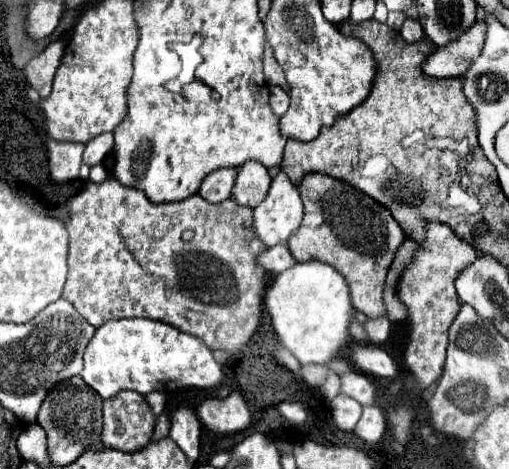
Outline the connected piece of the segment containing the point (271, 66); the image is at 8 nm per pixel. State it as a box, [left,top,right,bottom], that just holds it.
[265,46,289,92]

